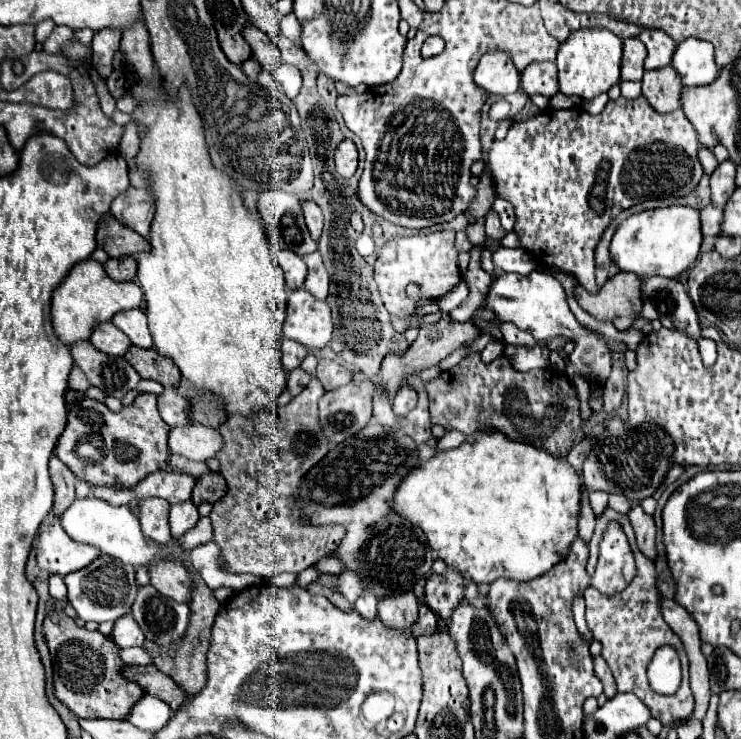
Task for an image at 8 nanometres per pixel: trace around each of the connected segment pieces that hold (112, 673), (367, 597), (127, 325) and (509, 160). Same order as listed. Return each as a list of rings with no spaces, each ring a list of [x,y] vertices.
[[[64,613],[44,619],[44,637],[52,655],[54,667],[54,695],[82,719],[124,719],[130,707],[144,695],[144,691],[120,677],[122,661],[118,647],[104,639],[98,631],[78,627]]]
[[[362,593],[362,595],[358,597],[358,601],[354,603],[356,611],[358,611],[366,621],[374,621],[374,619],[378,617],[376,605],[378,605],[378,599],[376,599],[372,593]]]
[[[142,309],[122,311],[122,313],[114,315],[112,323],[114,323],[124,335],[128,335],[130,343],[152,343],[152,335],[150,335],[150,331],[148,331],[146,313],[144,313]]]
[[[618,97],[616,101],[608,101],[604,111],[600,115],[590,115],[588,111],[584,109],[544,109],[542,113],[538,113],[536,117],[530,117],[526,121],[520,121],[520,123],[514,123],[510,129],[508,129],[508,135],[504,141],[494,141],[492,149],[490,149],[490,171],[492,171],[492,177],[494,177],[494,183],[496,183],[496,191],[498,191],[498,197],[506,199],[512,203],[514,211],[516,211],[516,223],[514,223],[514,233],[518,235],[518,241],[520,241],[520,247],[526,249],[530,253],[532,259],[536,259],[540,265],[550,265],[554,269],[560,269],[560,271],[566,271],[568,275],[572,275],[588,293],[596,293],[598,291],[598,285],[594,281],[594,247],[598,245],[600,241],[600,235],[604,233],[604,229],[610,225],[610,221],[624,209],[636,205],[636,203],[644,203],[644,201],[650,201],[650,199],[670,199],[670,197],[682,197],[682,195],[688,195],[696,189],[696,185],[700,183],[702,179],[702,165],[698,161],[698,149],[700,149],[700,143],[698,143],[698,135],[692,127],[692,123],[686,119],[684,111],[672,111],[672,113],[658,113],[650,107],[650,103],[644,99],[644,97],[638,97],[634,101],[630,99],[624,99],[624,97]]]

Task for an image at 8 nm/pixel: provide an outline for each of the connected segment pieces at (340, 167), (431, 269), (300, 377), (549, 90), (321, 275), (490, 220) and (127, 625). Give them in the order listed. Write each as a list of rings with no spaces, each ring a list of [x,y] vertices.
[[[344,139],[336,151],[334,151],[334,161],[336,161],[336,171],[340,177],[350,179],[356,173],[358,167],[358,151],[356,145],[350,139]]]
[[[444,229],[428,235],[420,233],[420,235],[410,235],[410,237],[384,243],[376,261],[376,281],[378,281],[382,301],[390,311],[390,315],[408,319],[414,313],[414,301],[410,301],[406,295],[406,287],[410,283],[418,283],[424,297],[438,299],[460,281],[460,271],[456,265],[458,251],[454,247],[454,235],[456,231]]]
[[[296,369],[296,371],[292,371],[288,375],[288,387],[286,387],[286,391],[295,397],[306,387],[308,381],[310,381],[310,375],[304,373],[302,369]]]
[[[540,61],[530,63],[522,75],[520,75],[520,87],[528,93],[542,93],[546,97],[552,97],[558,93],[558,79],[556,79],[556,63]]]
[[[316,251],[316,253],[304,255],[302,259],[308,265],[308,277],[306,277],[304,289],[310,291],[318,299],[326,299],[328,297],[328,271],[322,263],[320,253]]]
[[[494,209],[488,211],[484,227],[486,227],[486,235],[492,237],[492,239],[496,239],[496,241],[500,241],[500,239],[504,237],[504,233],[506,233],[506,231],[502,231],[502,227],[500,227],[500,217],[498,217],[498,213],[496,213]]]
[[[130,613],[114,621],[112,637],[118,647],[142,647],[144,645],[144,633],[138,627],[138,623],[134,623],[134,617]]]

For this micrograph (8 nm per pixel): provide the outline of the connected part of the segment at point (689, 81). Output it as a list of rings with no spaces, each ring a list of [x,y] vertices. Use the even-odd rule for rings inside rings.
[[[694,37],[678,43],[672,57],[672,67],[680,73],[684,87],[704,87],[714,83],[718,77],[714,47]]]

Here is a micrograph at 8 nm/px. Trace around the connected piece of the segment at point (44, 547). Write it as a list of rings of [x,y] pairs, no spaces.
[[[58,523],[46,527],[36,537],[34,549],[38,567],[42,571],[58,573],[62,577],[90,565],[100,553],[96,547],[76,543]]]

